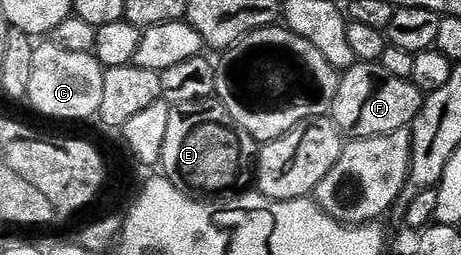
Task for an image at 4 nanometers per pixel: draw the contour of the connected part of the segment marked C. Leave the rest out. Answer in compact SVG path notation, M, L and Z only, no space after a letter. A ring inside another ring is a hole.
M50 40L36 45L33 52L33 68L29 79L29 92L26 101L39 114L47 118L92 118L101 108L101 80L104 66L95 59L94 54L68 52L57 48Z

